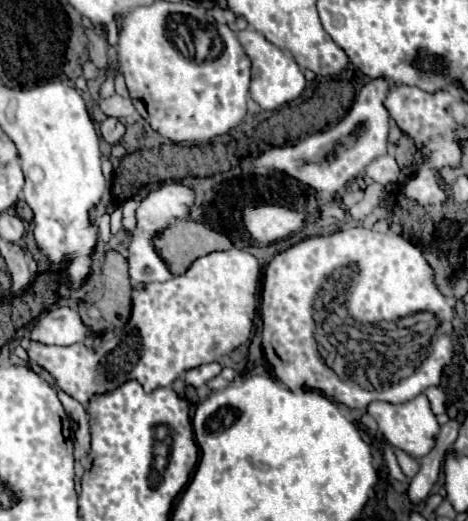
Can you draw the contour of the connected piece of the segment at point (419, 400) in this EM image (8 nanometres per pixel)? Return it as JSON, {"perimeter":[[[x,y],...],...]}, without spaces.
{"perimeter":[[[419,394],[417,398],[405,402],[405,404],[387,404],[387,402],[371,402],[367,412],[377,420],[379,430],[385,434],[385,438],[399,450],[407,452],[411,458],[421,460],[423,456],[427,456],[437,440],[439,434],[439,422],[435,418],[435,414],[431,412],[429,400],[425,394]]]}

